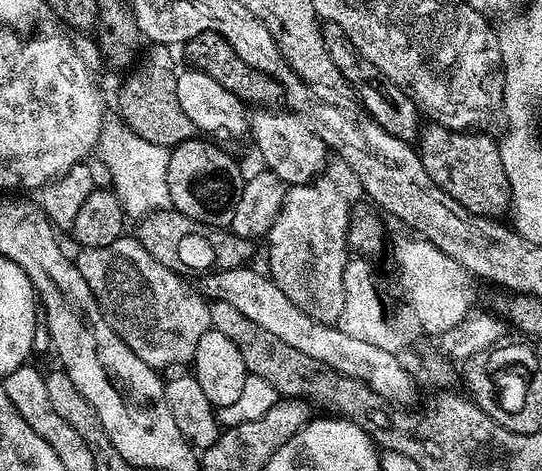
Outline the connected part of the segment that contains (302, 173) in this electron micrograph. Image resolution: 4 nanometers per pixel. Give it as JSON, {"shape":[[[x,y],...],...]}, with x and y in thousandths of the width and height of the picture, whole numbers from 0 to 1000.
{"shape":[[[474,231],[461,251],[461,285],[472,297],[472,310],[502,369],[517,380],[522,393],[554,395],[576,386],[601,357],[609,323],[594,291],[581,282],[563,251],[541,238]]]}

